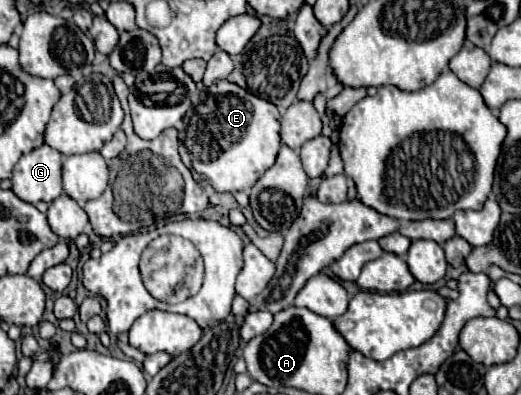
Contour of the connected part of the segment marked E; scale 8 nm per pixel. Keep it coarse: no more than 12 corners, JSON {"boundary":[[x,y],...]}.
{"boundary":[[217,80],[189,116],[183,160],[217,192],[275,164],[275,104]]}

